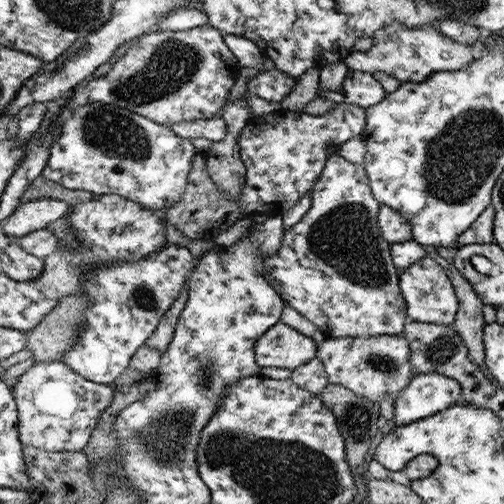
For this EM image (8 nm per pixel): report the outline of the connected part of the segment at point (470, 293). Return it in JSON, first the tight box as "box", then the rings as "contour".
{"box":[446,259,485,364],"contour":[[[448,259],[448,262],[450,269],[446,273],[451,275],[450,279],[454,283],[459,300],[459,312],[453,325],[466,342],[469,358],[482,364],[485,361],[483,303],[474,292],[472,285],[459,273],[452,259]]]}

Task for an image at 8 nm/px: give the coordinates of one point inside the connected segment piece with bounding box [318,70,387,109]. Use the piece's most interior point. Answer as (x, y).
(362, 89)

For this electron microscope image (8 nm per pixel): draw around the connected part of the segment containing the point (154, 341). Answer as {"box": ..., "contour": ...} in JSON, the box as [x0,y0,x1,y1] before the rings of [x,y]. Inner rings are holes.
{"box":[146,286,188,353],"contour":[[[188,286],[181,287],[180,296],[174,301],[171,308],[165,313],[152,333],[152,336],[146,340],[147,347],[155,348],[164,353],[168,350],[169,344],[173,337],[173,332],[184,306],[188,302]]]}

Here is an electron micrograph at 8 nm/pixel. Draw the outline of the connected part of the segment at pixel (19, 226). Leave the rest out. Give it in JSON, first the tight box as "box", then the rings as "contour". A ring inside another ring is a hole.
{"box":[1,198,72,238],"contour":[[[52,198],[37,199],[28,203],[20,203],[16,211],[6,220],[1,228],[8,237],[22,238],[35,233],[39,229],[47,229],[51,222],[59,220],[72,208],[62,200]]]}

